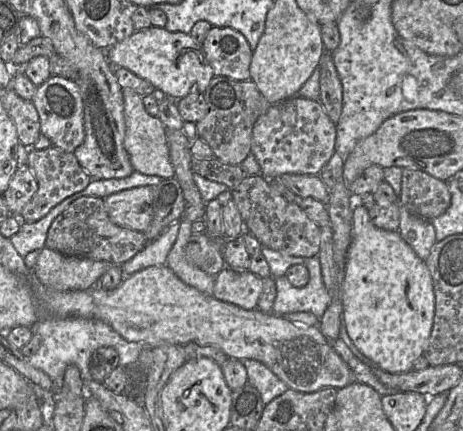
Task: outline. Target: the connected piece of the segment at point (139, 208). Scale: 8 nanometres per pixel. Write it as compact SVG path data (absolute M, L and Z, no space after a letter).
M138 187L102 199L109 219L117 226L144 232L150 225L152 187Z

